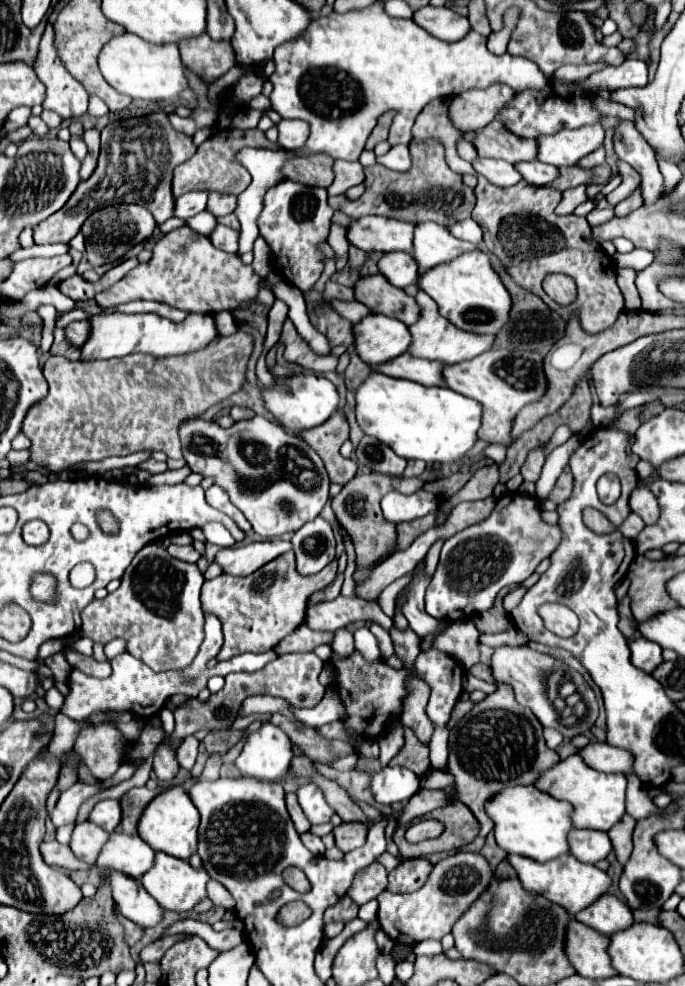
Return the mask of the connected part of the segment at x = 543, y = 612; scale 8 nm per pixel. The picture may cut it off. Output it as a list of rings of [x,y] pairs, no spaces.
[[[545,603],[539,607],[539,615],[543,617],[543,623],[545,627],[559,635],[559,637],[571,637],[577,633],[577,627],[579,627],[579,619],[577,615],[567,609],[565,605],[559,605],[559,603]]]

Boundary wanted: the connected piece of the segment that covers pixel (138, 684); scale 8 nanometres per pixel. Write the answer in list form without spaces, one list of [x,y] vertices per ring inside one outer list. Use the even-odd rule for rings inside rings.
[[[207,615],[205,617],[205,639],[201,643],[199,655],[195,657],[191,667],[187,667],[185,671],[155,673],[129,653],[121,653],[115,659],[111,659],[113,673],[107,679],[95,679],[95,677],[81,673],[79,669],[72,669],[69,679],[67,679],[69,695],[65,697],[61,713],[65,713],[67,717],[71,717],[75,721],[85,721],[91,713],[97,713],[97,711],[133,711],[139,717],[153,717],[161,711],[163,703],[169,697],[173,697],[177,693],[195,697],[207,685],[211,677],[221,676],[215,675],[213,669],[207,669],[207,661],[217,657],[221,645],[223,645],[221,623],[215,619],[215,615]]]

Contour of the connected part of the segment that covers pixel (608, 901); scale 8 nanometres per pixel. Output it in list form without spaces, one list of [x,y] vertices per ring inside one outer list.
[[[607,893],[607,897],[599,897],[595,905],[579,911],[575,919],[589,925],[591,929],[597,929],[603,935],[611,935],[633,923],[631,909],[611,893]]]

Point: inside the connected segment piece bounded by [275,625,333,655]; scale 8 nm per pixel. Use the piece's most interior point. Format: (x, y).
(303, 639)

